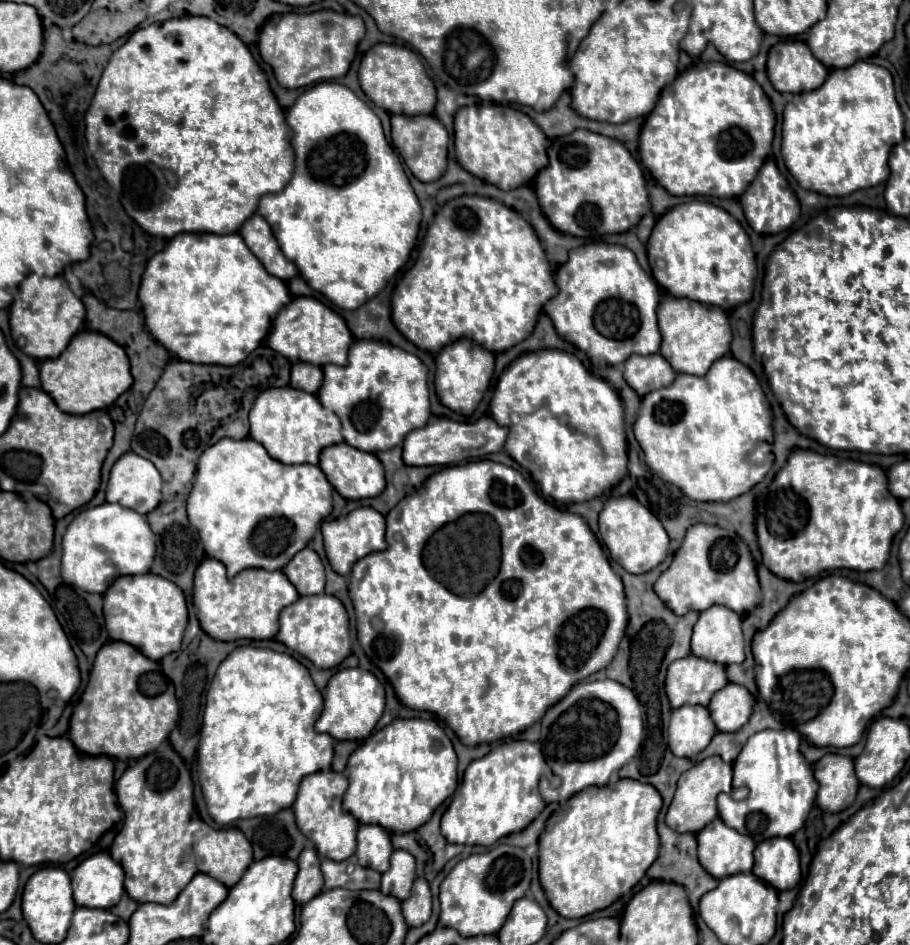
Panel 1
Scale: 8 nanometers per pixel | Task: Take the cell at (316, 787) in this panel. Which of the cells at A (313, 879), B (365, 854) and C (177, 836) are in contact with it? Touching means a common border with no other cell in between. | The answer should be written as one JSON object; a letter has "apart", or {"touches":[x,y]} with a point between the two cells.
{"A":{"touches":[315,849]},"B":{"touches":[356,839]},"C":"apart"}

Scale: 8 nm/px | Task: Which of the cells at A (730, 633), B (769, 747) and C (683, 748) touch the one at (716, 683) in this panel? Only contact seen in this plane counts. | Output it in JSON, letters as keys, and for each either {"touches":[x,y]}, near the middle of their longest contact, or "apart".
{"A":{"touches":[708,659]},"B":"apart","C":{"touches":[690,704]}}

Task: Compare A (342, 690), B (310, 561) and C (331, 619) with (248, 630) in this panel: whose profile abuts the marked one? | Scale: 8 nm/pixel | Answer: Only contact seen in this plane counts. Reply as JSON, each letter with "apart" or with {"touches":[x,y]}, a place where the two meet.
{"A":"apart","B":{"touches":[290,582]},"C":{"touches":[279,614]}}

